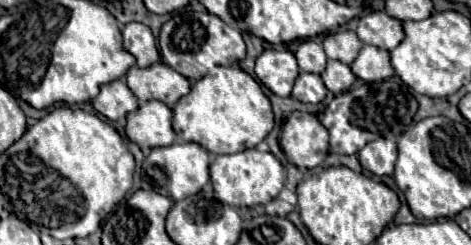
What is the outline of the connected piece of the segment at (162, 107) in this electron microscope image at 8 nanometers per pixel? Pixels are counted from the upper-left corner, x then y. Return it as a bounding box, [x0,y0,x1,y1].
[127,100,175,148]

